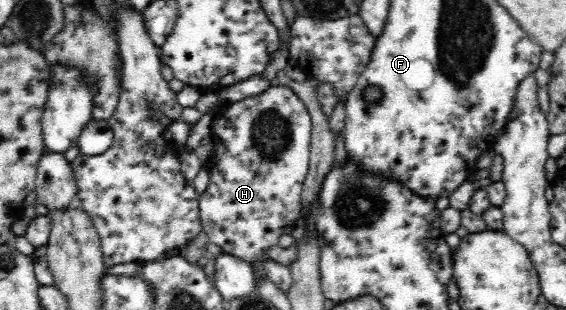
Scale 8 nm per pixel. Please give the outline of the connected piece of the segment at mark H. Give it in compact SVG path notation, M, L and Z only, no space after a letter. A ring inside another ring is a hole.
M271 86L259 95L220 107L210 132L217 144L219 164L211 164L208 187L198 198L201 227L209 243L251 263L259 260L265 248L276 246L281 236L291 234L294 224L303 218L300 196L310 163L311 133L311 115L288 86Z

